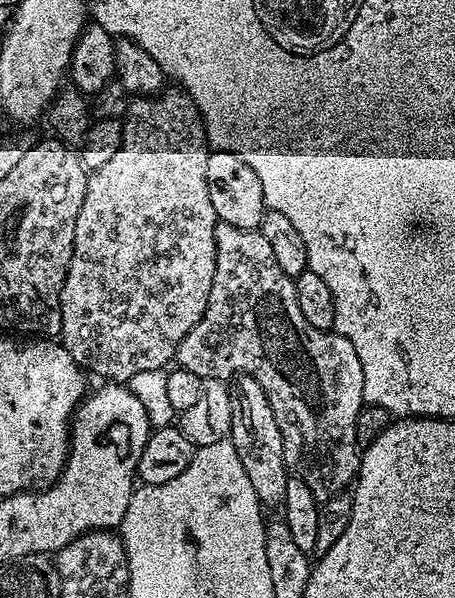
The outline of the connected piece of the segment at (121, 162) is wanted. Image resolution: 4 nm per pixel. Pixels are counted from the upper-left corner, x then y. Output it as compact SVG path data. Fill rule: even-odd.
M164 90L154 96L132 99L128 103L126 115L122 118L121 150L117 150L117 154L113 154L113 158L105 162L105 166L94 169L88 175L85 202L81 202L81 214L77 214L73 258L69 262L67 277L61 290L61 343L65 350L69 350L69 354L73 354L73 362L77 362L80 368L88 373L96 372L99 376L107 376L103 378L111 382L125 382L133 378L133 374L141 374L141 370L166 369L175 360L175 351L181 346L189 330L193 330L193 326L201 322L201 314L205 314L205 306L209 302L209 292L213 286L217 258L217 217L213 210L213 201L209 198L207 181L207 163L211 152L203 129L203 120L199 117L199 108L186 91L174 91Z

